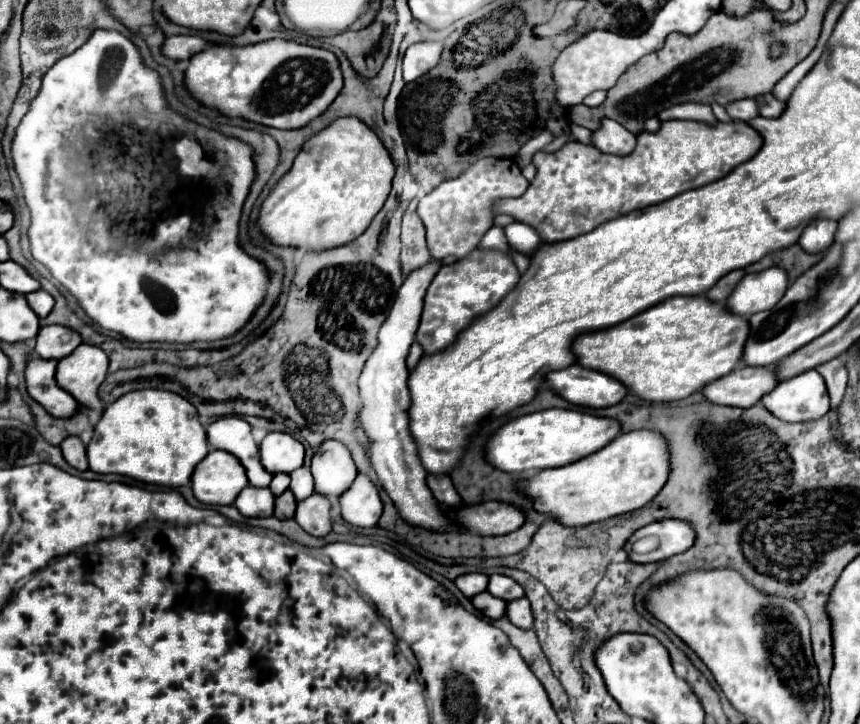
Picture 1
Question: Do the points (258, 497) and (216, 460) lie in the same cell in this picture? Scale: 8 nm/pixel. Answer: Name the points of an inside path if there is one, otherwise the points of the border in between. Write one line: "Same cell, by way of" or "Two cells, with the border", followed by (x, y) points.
Two cells, with the border (233, 504), (236, 501), (238, 494), (248, 485)

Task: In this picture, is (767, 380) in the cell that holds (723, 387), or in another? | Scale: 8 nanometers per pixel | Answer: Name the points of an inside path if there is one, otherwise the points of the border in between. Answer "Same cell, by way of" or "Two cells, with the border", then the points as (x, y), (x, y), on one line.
Same cell, by way of (745, 384)

